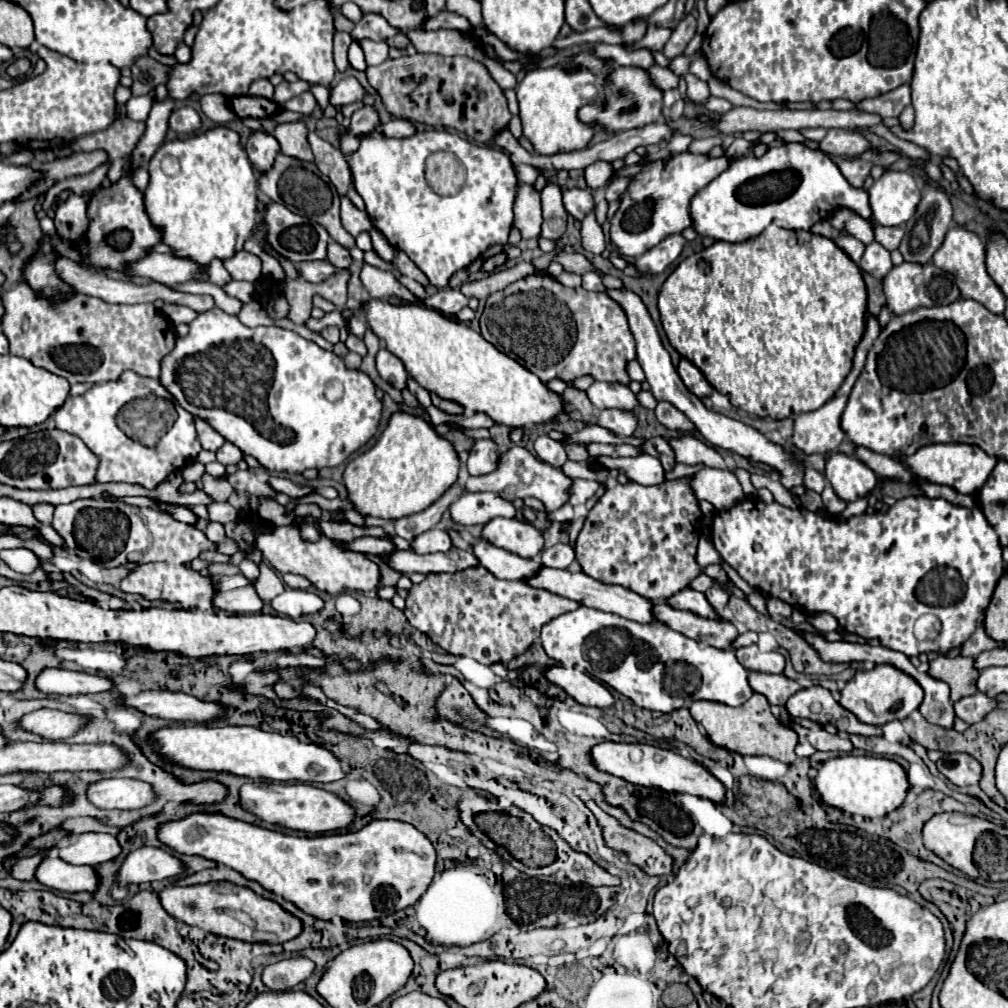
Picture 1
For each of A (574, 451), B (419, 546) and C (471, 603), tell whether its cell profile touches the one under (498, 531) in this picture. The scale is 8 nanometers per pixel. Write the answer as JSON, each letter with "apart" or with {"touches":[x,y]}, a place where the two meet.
{"A":"apart","B":"apart","C":"apart"}

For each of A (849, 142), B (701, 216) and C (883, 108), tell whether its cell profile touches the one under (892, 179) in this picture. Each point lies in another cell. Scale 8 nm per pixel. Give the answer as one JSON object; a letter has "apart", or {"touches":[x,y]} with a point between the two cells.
{"A":"apart","B":{"touches":[869,205]},"C":"apart"}

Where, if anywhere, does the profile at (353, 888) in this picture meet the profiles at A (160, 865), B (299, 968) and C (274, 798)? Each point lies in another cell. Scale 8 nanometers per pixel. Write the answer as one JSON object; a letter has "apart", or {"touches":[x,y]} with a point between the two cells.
{"A":{"touches":[173,851]},"B":"apart","C":{"touches":[323,833]}}

